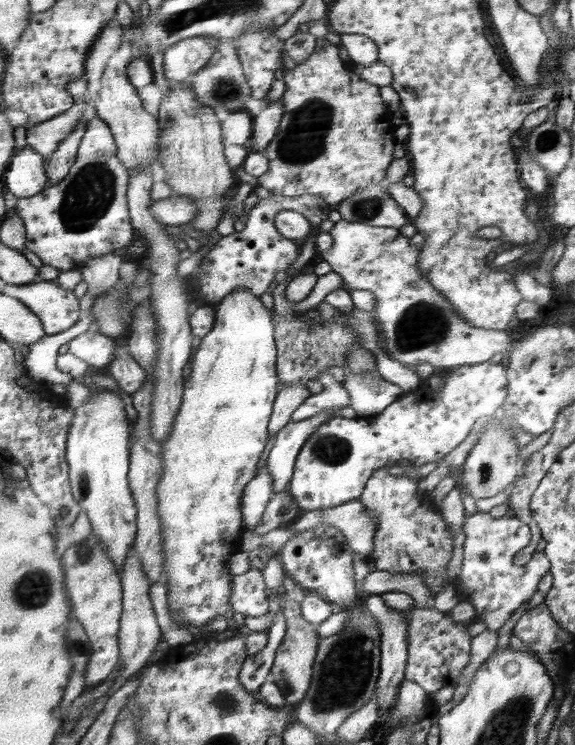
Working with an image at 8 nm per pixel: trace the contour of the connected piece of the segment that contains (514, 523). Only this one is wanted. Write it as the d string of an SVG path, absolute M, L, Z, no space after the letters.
M480 512L465 519L463 528L465 538L462 546L462 566L457 583L459 602L468 601L474 606L474 620L482 621L488 630L496 630L512 616L512 612L528 600L536 590L542 576L551 569L549 559L543 552L537 552L524 565L516 564L518 550L527 549L531 542L531 529L523 521L508 513L500 518L494 518L489 512Z

